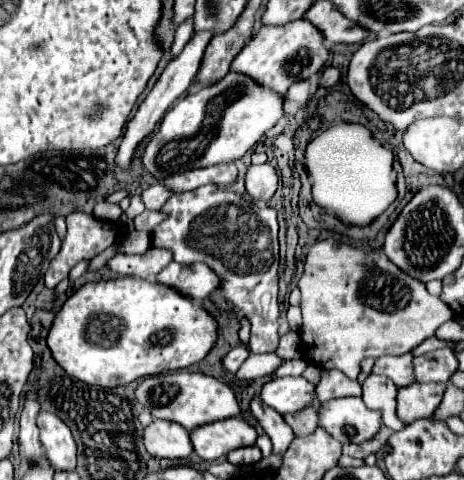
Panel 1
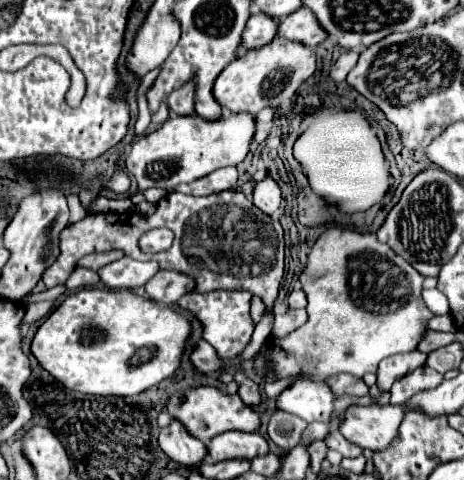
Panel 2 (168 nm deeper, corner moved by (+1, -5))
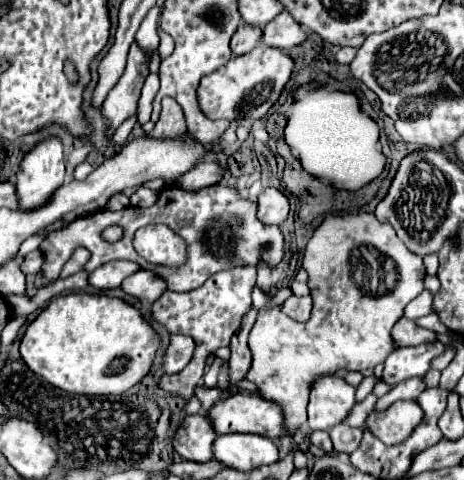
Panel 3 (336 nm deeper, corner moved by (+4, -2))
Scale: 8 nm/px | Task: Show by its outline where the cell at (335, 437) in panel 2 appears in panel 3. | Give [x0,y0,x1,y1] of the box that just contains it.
[311,430,333,452]

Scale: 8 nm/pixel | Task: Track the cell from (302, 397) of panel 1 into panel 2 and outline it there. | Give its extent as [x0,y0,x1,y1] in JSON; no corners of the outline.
[276,381,336,423]

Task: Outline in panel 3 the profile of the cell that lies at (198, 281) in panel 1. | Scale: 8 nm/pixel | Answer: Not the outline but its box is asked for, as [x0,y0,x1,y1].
[121,270,167,302]

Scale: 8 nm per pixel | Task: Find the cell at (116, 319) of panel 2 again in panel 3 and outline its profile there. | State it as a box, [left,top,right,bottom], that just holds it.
[21,292,161,394]

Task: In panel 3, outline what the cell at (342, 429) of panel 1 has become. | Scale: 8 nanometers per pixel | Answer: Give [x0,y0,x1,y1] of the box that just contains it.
[365,400,423,446]

